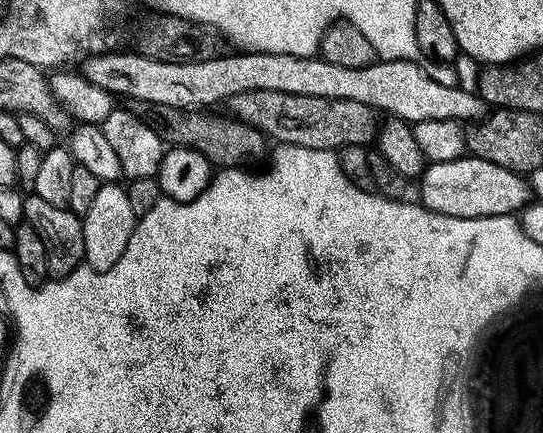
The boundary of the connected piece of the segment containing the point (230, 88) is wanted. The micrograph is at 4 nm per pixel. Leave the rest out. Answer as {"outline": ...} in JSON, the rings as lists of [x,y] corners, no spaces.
{"outline":[[[108,52],[93,54],[82,63],[81,73],[97,88],[105,88],[112,96],[120,99],[136,98],[138,102],[145,102],[148,106],[169,104],[173,108],[182,110],[197,110],[211,108],[226,103],[234,94],[249,92],[250,90],[267,89],[269,92],[291,93],[297,96],[331,97],[333,100],[355,100],[360,104],[370,106],[375,112],[384,110],[384,115],[400,118],[402,122],[414,124],[425,120],[449,120],[460,124],[470,124],[487,117],[489,107],[484,98],[478,93],[462,90],[459,84],[446,86],[437,84],[419,62],[406,62],[396,58],[376,60],[361,68],[343,68],[340,65],[329,64],[318,56],[313,58],[298,58],[288,54],[256,54],[254,52],[227,52],[222,58],[205,60],[204,62],[190,62],[189,64],[169,64],[161,60],[146,58],[138,52],[119,54]]]}

